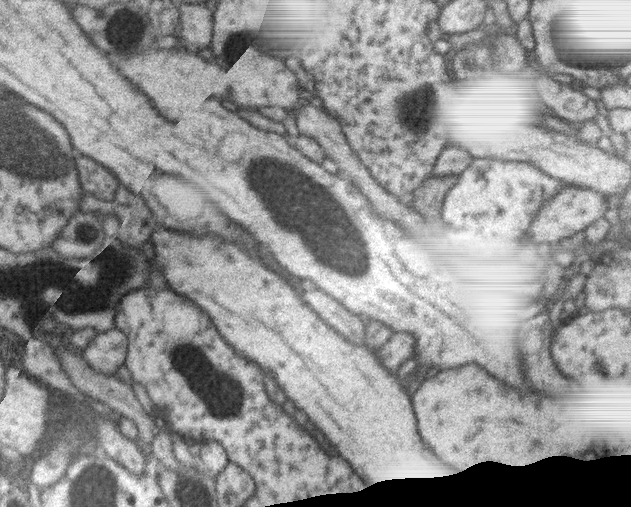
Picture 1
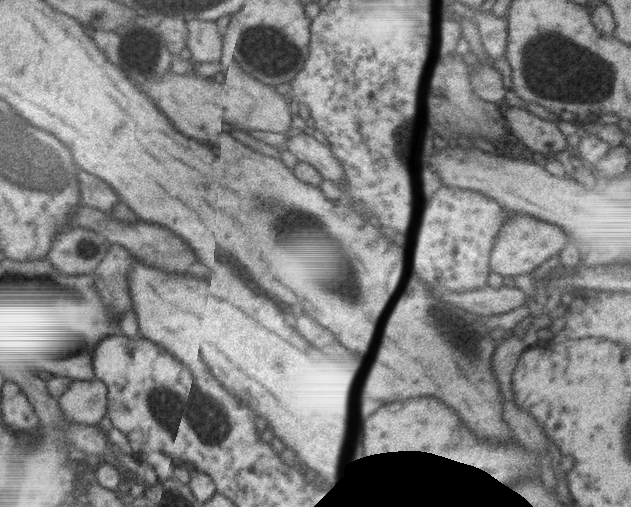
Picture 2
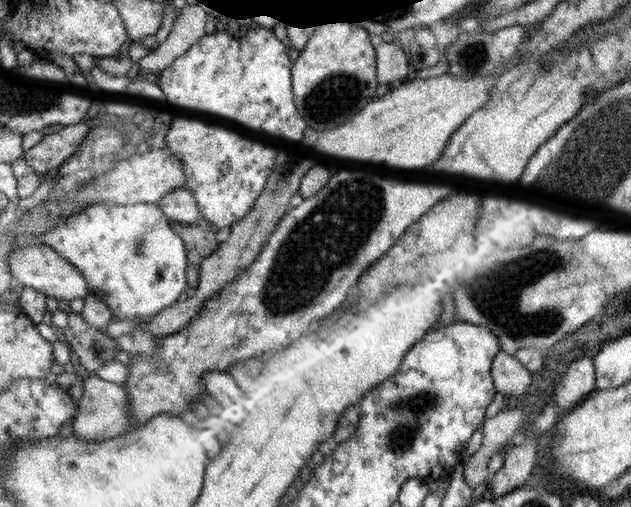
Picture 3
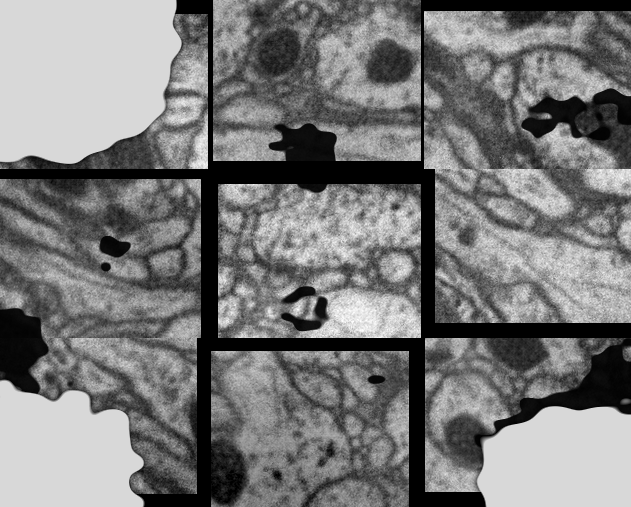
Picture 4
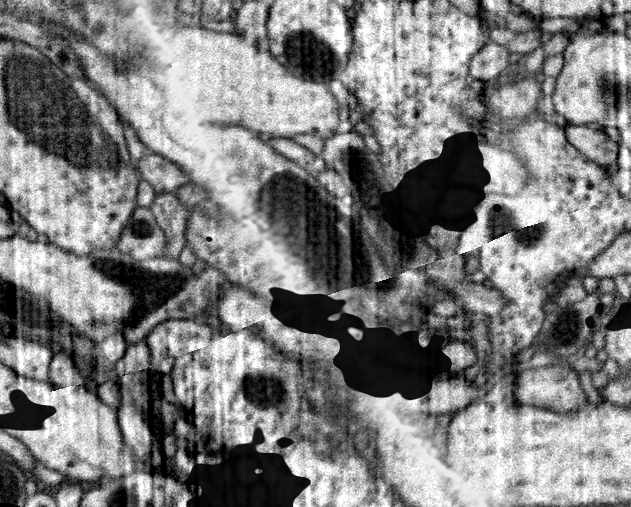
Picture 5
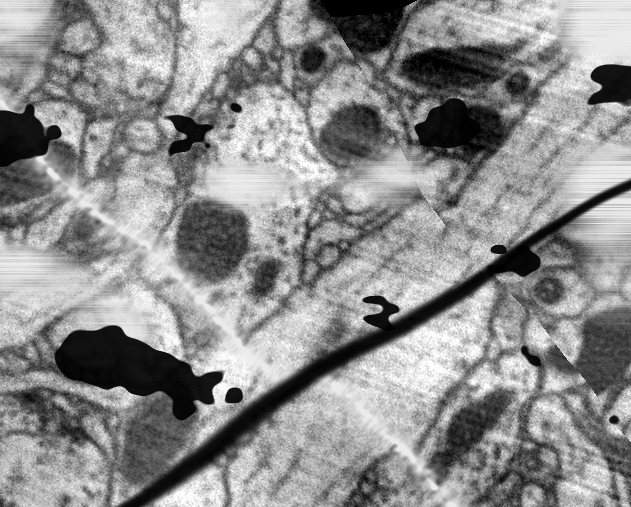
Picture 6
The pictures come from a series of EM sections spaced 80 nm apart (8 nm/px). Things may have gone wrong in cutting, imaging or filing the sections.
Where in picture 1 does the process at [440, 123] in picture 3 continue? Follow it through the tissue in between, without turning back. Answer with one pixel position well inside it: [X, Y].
[184, 88]

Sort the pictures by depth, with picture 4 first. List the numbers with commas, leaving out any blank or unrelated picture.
4, 5, 3, 1, 2, 6

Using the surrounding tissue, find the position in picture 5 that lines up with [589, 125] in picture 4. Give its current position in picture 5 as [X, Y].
[253, 393]

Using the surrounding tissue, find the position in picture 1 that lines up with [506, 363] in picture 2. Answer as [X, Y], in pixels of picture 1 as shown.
[539, 333]

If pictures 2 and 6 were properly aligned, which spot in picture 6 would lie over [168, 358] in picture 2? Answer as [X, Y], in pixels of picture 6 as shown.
[456, 379]

